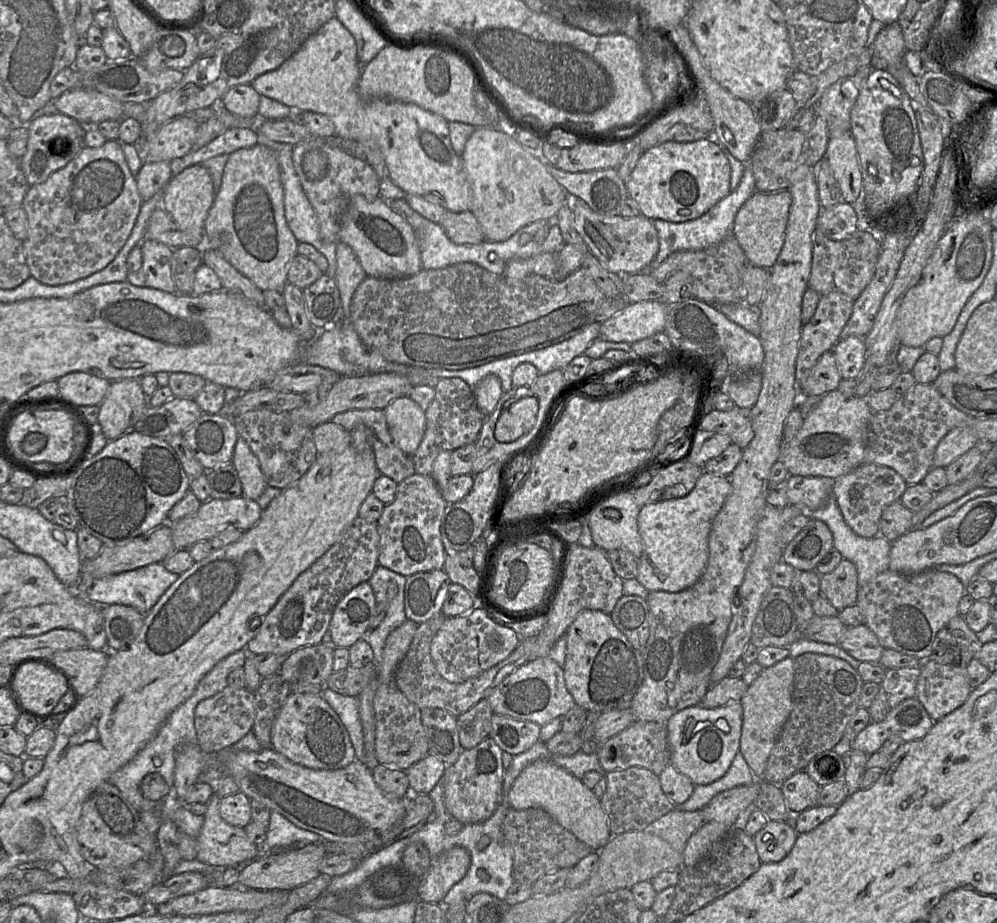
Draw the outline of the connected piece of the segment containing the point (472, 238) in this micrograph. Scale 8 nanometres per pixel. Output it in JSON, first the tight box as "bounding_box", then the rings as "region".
{"bounding_box":[439,210,485,245],"region":[[[470,210],[446,211],[439,225],[455,244],[472,245],[485,240],[482,228]]]}

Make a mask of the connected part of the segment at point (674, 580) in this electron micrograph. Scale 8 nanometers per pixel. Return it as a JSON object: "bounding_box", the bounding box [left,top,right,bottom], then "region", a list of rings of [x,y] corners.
{"bounding_box":[636,472,731,592],"region":[[[703,472],[686,496],[641,507],[637,525],[643,552],[638,559],[636,579],[649,592],[680,592],[699,580],[708,563],[712,522],[731,491],[729,477]]]}

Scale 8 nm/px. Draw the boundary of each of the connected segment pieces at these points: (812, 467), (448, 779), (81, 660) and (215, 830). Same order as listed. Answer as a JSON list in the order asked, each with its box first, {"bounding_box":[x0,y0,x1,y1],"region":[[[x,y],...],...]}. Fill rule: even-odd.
[{"bounding_box":[779,390,873,479],"region":[[[834,390],[821,397],[818,405],[804,418],[803,425],[797,435],[790,441],[782,438],[779,461],[790,475],[803,477],[823,476],[837,479],[863,464],[865,449],[869,435],[869,424],[873,411],[865,398],[846,396]]]},{"bounding_box":[443,737,504,824],"region":[[[491,737],[475,747],[463,749],[457,761],[447,766],[444,773],[443,801],[449,814],[462,824],[485,821],[495,811],[502,794],[504,767],[503,750]]]},{"bounding_box":[44,645,109,696],"region":[[[109,645],[100,650],[90,648],[58,651],[52,657],[44,656],[51,664],[63,669],[81,696],[97,686],[109,659]]]},{"bounding_box":[196,792,261,869],"region":[[[214,792],[206,804],[204,824],[196,837],[198,843],[196,860],[208,864],[215,869],[241,867],[258,858],[261,855],[261,847],[248,839],[243,828],[233,826],[222,819],[219,812],[220,799],[221,797]]]}]

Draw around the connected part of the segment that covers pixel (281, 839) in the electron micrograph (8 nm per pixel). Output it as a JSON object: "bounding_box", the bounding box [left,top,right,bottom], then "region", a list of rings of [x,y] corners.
{"bounding_box":[264,810,321,849],"region":[[[271,810],[264,848],[288,849],[295,845],[308,845],[321,840],[318,834],[298,828],[277,811]]]}

